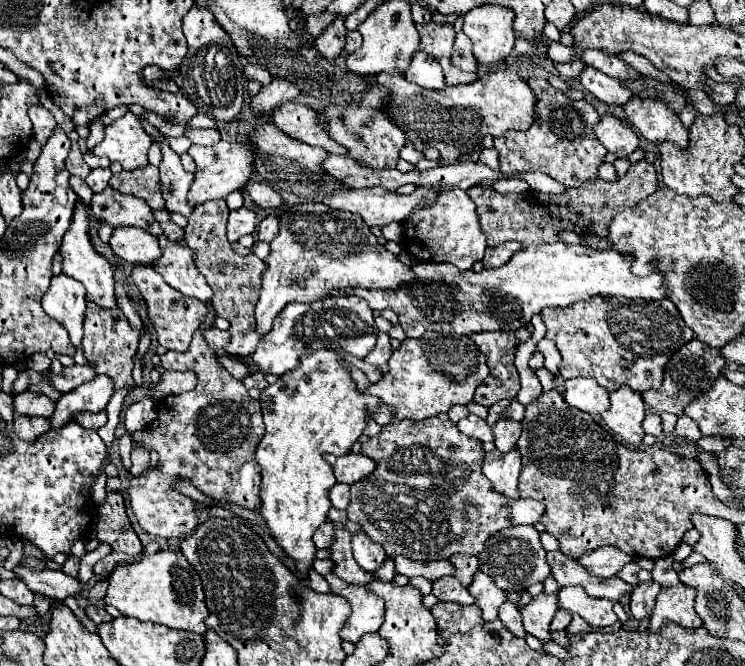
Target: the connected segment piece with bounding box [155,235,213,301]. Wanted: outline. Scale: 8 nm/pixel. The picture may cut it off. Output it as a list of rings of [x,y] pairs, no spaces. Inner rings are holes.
[[[159,237],[159,245],[163,257],[155,261],[155,271],[163,275],[163,279],[187,297],[195,297],[199,301],[211,301],[213,291],[207,285],[205,277],[197,271],[193,263],[193,251],[187,249],[185,241],[169,241],[167,237]]]

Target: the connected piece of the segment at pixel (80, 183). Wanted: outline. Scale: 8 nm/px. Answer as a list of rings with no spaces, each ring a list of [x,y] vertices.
[[[71,176],[69,178],[69,182],[71,188],[73,189],[73,191],[75,191],[78,197],[83,199],[82,201],[85,204],[89,204],[94,193],[86,184],[86,182],[77,176]]]

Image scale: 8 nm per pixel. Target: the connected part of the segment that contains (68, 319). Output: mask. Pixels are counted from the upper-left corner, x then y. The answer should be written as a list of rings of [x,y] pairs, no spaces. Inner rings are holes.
[[[59,275],[51,279],[49,291],[43,295],[43,309],[49,317],[59,321],[71,339],[75,349],[81,349],[83,337],[83,313],[87,307],[87,291],[83,283],[69,279],[67,275]]]

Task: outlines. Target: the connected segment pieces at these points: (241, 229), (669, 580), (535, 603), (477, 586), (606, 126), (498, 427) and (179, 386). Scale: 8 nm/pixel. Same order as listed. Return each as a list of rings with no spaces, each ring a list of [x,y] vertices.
[[[241,207],[235,211],[229,211],[229,221],[227,221],[227,237],[231,243],[235,243],[241,235],[249,235],[255,229],[257,215],[255,211]]]
[[[669,555],[669,557],[661,557],[661,559],[655,561],[655,567],[653,567],[653,571],[651,571],[651,575],[655,577],[655,581],[657,581],[661,587],[677,585],[677,583],[679,583],[679,577],[677,577],[677,573],[673,571],[671,561],[673,561],[671,555]]]
[[[541,593],[541,595],[533,597],[533,601],[521,609],[525,631],[529,635],[535,635],[543,643],[551,641],[549,623],[553,619],[555,611],[559,609],[557,603],[559,603],[557,595],[545,595],[545,593]]]
[[[479,571],[479,573],[475,573],[475,577],[467,589],[475,597],[475,605],[481,609],[483,619],[485,621],[497,619],[497,611],[499,611],[501,603],[505,601],[505,593],[491,581],[491,577],[487,577],[485,573]]]
[[[603,115],[595,125],[595,135],[603,147],[615,157],[627,157],[637,149],[637,135],[631,127],[625,127],[619,119]]]
[[[499,419],[493,427],[493,435],[495,435],[495,449],[501,453],[509,453],[517,445],[517,439],[521,435],[521,423]]]
[[[165,371],[163,377],[161,377],[161,383],[155,383],[153,393],[157,395],[157,399],[163,399],[171,393],[177,395],[177,393],[191,391],[191,389],[195,389],[195,385],[197,385],[197,377],[191,371],[183,371],[183,373]]]

